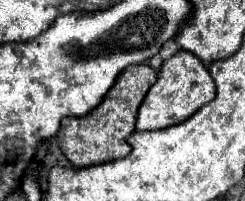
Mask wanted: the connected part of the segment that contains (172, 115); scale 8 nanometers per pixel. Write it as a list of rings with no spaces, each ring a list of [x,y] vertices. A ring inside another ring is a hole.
[[[178,50],[160,66],[156,84],[148,90],[144,102],[140,104],[136,130],[160,130],[180,124],[210,100],[214,100],[214,80],[208,68],[198,60],[198,56],[188,54],[186,50]]]

